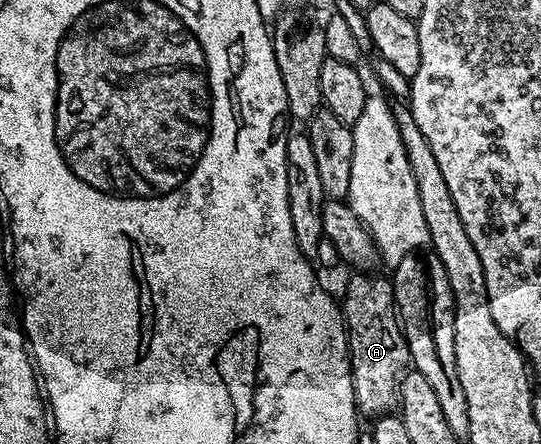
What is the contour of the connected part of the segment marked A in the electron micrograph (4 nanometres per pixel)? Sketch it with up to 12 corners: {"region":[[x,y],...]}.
{"region":[[353,275],[342,300],[354,403],[399,410],[412,348],[393,282]]}

